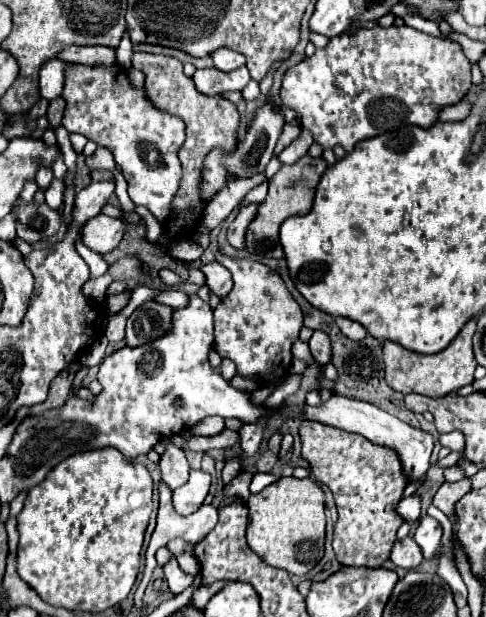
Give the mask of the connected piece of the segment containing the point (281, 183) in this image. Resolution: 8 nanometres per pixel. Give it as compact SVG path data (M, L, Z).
M305 154L301 160L297 160L295 164L283 166L271 180L269 180L269 194L265 198L265 202L259 206L259 212L255 216L255 220L249 224L247 228L247 236L245 236L245 246L261 256L267 258L285 258L283 254L283 246L279 242L279 228L281 224L291 218L291 216L299 216L299 214L307 214L313 206L313 198L315 198L315 188L323 176L323 172L327 170L325 160L323 158L311 158L309 154Z

